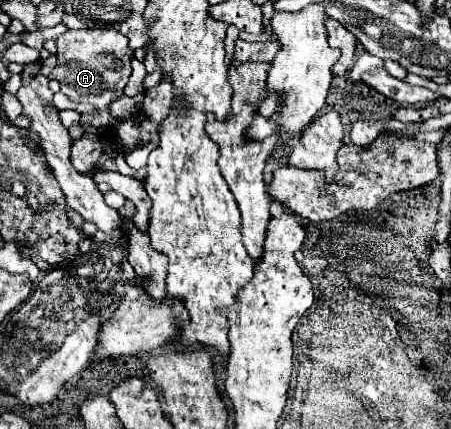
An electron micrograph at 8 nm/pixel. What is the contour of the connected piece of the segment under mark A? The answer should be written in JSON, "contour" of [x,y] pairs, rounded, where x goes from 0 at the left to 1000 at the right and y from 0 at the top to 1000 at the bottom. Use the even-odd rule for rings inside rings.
{"contour":[[[222,65],[146,70],[142,79],[133,79],[124,89],[124,112],[129,112],[129,121],[124,121],[129,163],[133,163],[129,182],[137,186],[133,214],[146,219],[164,238],[195,238],[195,242],[213,247],[213,266],[186,266],[177,289],[186,294],[191,308],[204,308],[204,312],[222,312],[222,308],[239,303],[253,289],[253,275],[239,261],[239,242],[271,224],[271,210],[275,210],[275,200],[288,182],[288,168],[293,168],[293,112],[284,107],[284,89],[253,65],[235,65],[235,70],[222,70]]]}

